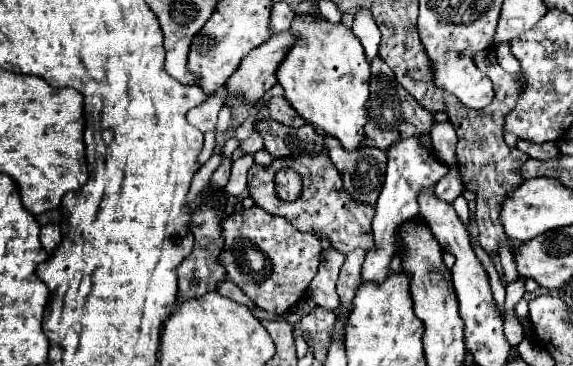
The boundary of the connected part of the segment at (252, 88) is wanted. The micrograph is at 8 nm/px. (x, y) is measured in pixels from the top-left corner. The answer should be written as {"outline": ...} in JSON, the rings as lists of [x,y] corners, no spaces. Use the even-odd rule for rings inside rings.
{"outline":[[[287,29],[253,49],[241,61],[239,71],[229,77],[227,89],[231,97],[243,97],[245,101],[261,99],[263,93],[275,85],[275,73],[297,39],[299,37]]]}

